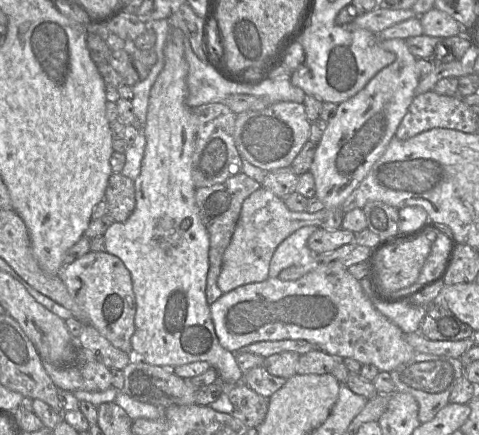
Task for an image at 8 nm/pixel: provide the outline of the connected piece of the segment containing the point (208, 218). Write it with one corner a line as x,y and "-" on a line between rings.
240,172
223,183
195,189
195,203
198,214
209,237
209,267
206,277
206,300
209,305
222,295
221,290
218,288
217,280
222,267
223,254
231,240
240,215
241,206
244,200
260,187
261,183

